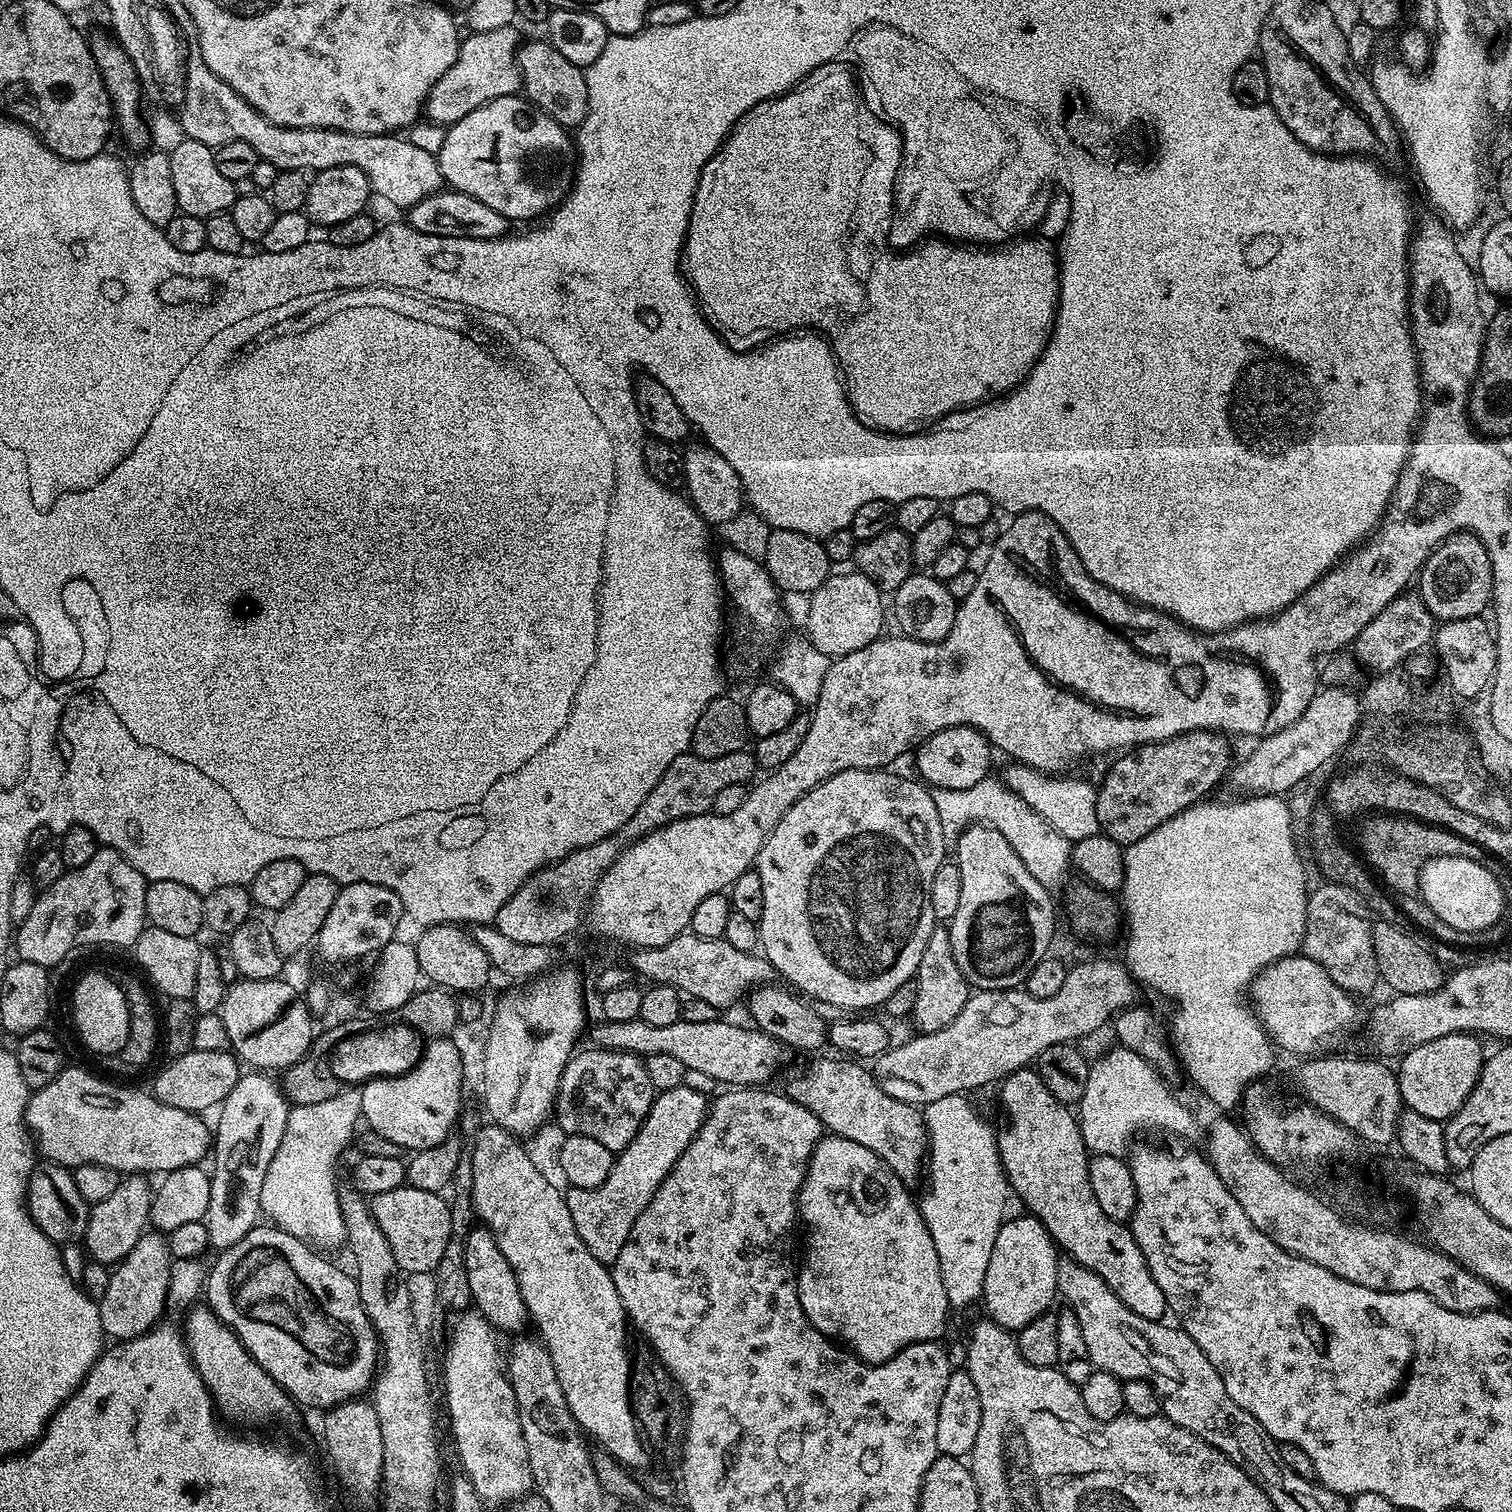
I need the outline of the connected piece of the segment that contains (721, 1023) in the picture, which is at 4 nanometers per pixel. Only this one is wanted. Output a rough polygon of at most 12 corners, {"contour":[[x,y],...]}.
{"contour":[[600,1022],[597,1048],[670,1054],[724,1086],[760,1086],[782,1044],[756,1026]]}

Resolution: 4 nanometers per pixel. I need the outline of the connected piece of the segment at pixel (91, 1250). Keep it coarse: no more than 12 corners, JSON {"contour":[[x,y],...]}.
{"contour":[[128,1174],[91,1205],[82,1244],[115,1266],[149,1227],[153,1185]]}

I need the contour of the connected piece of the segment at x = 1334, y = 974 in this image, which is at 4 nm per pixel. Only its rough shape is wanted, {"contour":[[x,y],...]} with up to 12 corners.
{"contour":[[1308,893],[1303,955],[1363,998],[1380,980],[1368,908]]}

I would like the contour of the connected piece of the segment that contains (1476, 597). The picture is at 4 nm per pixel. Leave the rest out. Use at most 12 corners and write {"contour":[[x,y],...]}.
{"contour":[[1455,532],[1420,568],[1437,621],[1484,616],[1490,554]]}

